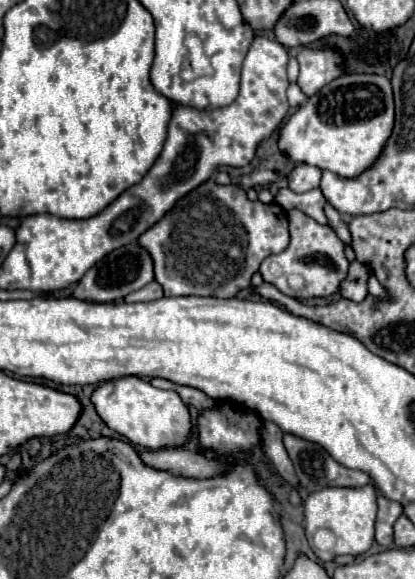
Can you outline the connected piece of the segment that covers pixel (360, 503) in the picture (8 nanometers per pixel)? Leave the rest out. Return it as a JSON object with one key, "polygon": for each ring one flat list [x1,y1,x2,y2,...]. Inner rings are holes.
{"polygon":[[371,485,361,487,361,489,345,489,345,487,319,489,303,501,307,541,321,561,333,561,333,557,349,555,349,553,351,555,361,555,373,543,375,513,377,513,377,501,375,501,375,491,373,491],[321,529,329,529,335,535,335,543,333,543,331,549,317,547,315,537,317,537,317,531,321,531]]}

